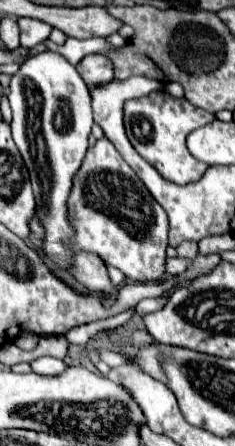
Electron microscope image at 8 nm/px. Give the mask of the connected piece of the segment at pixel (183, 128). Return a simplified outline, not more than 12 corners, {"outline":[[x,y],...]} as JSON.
{"outline":[[154,91],[124,103],[132,147],[176,183],[208,165],[186,147],[216,117]]}

